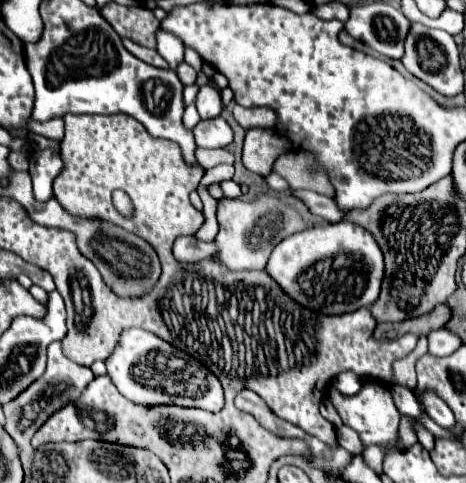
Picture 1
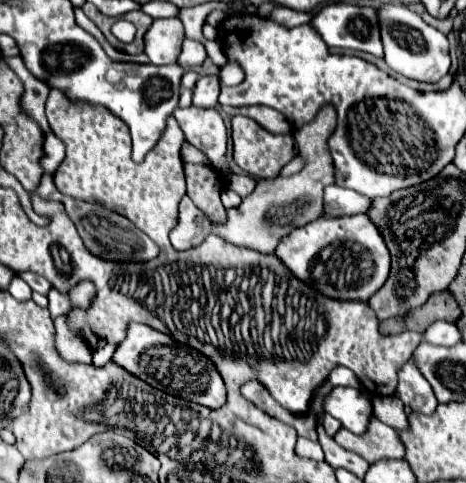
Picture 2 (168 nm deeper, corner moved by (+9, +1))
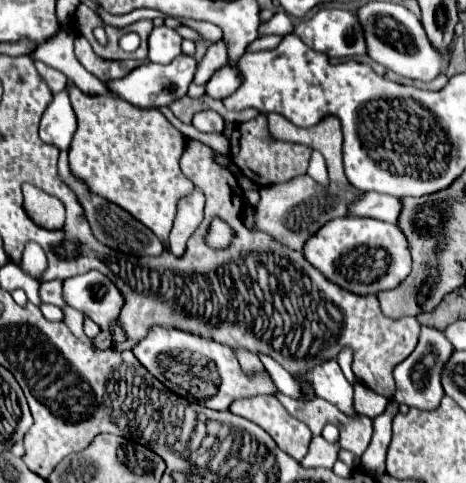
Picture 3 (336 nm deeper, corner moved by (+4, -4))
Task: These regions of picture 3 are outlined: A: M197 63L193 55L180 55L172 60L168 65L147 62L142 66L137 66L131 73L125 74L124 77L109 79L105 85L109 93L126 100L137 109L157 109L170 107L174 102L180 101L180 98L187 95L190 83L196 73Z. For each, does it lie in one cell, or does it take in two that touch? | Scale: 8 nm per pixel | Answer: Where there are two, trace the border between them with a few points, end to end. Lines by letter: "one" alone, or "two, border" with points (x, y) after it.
A: one

